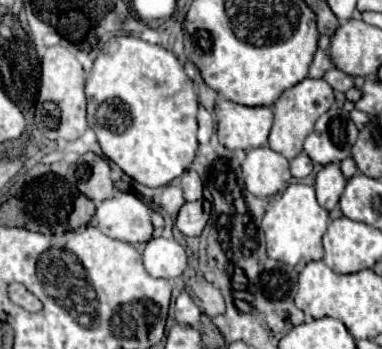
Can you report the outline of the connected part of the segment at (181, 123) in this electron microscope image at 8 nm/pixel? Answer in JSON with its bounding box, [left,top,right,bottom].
[87,35,197,187]

